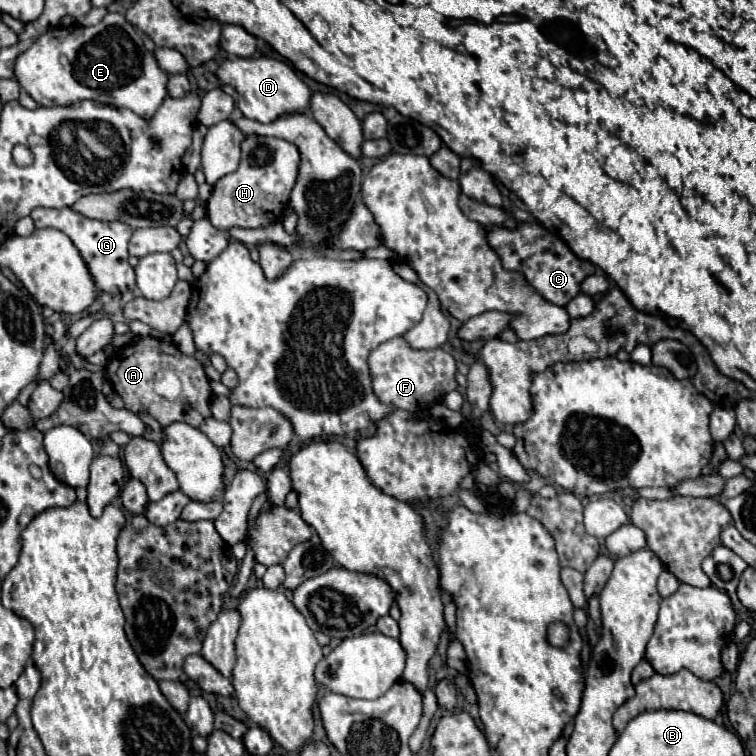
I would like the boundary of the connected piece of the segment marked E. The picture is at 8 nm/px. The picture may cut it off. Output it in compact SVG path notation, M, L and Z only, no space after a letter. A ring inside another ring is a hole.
M106 14L102 22L94 26L76 26L62 30L64 36L54 36L54 32L46 32L38 36L28 50L18 54L14 60L14 76L22 90L26 90L36 104L40 106L68 106L80 100L94 100L100 104L108 106L120 106L120 108L130 108L142 118L150 118L156 108L162 104L162 100L168 96L166 92L166 82L168 74L160 70L156 58L152 52L144 48L142 42L142 32L134 28L130 22L126 22L124 16L120 14ZM60 56L68 58L68 66L60 64Z

